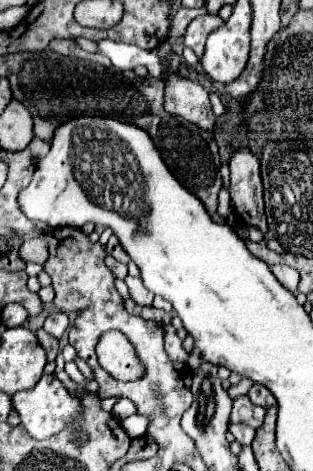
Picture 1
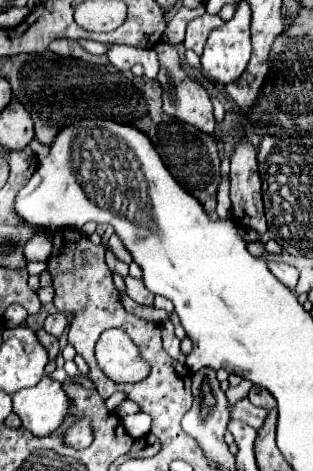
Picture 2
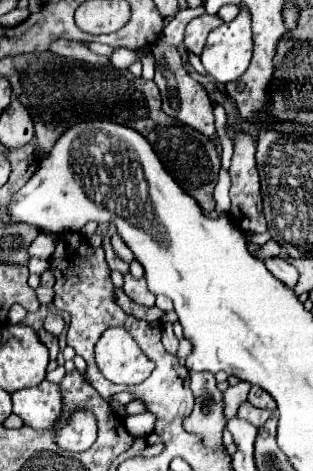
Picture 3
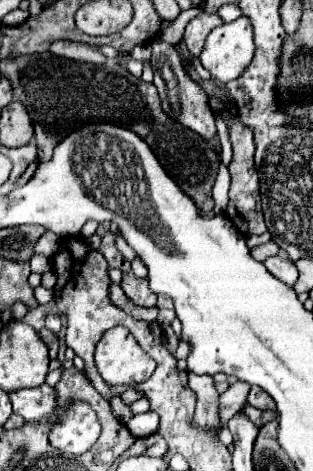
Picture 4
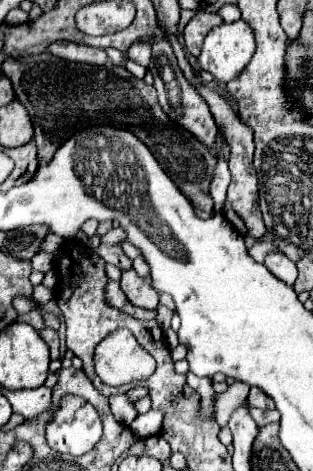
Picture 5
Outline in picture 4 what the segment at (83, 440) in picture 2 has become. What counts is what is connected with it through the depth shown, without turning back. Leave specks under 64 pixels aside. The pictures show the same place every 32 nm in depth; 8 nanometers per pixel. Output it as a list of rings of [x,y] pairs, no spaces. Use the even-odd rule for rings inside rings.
[[[72,400],[50,428],[50,444],[60,452],[84,454],[100,436],[100,422],[90,404]]]

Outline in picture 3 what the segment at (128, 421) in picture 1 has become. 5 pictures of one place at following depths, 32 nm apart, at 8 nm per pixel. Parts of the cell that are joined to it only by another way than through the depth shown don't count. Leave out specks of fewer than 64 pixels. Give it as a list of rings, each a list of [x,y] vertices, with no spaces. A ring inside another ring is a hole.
[[[152,412],[134,414],[134,416],[128,416],[128,418],[124,420],[124,426],[128,428],[128,432],[130,432],[134,438],[148,436],[148,434],[154,432],[154,416],[152,416]]]

